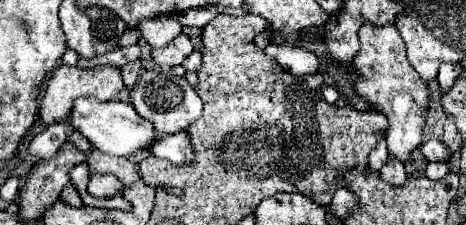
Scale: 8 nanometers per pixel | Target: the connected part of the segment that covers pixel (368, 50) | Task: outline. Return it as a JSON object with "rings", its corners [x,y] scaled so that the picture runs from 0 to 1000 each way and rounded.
{"rings":[[[781,102],[768,138],[773,156],[773,227],[751,280],[734,280],[738,307],[760,316],[764,342],[764,413],[790,449],[794,467],[807,467],[807,493],[824,502],[833,520],[833,671],[837,689],[854,698],[858,716],[876,716],[880,671],[901,653],[910,556],[923,484],[923,413],[918,378],[901,351],[893,307],[871,262],[871,200],[850,129],[845,102],[807,120],[794,102]]]}

